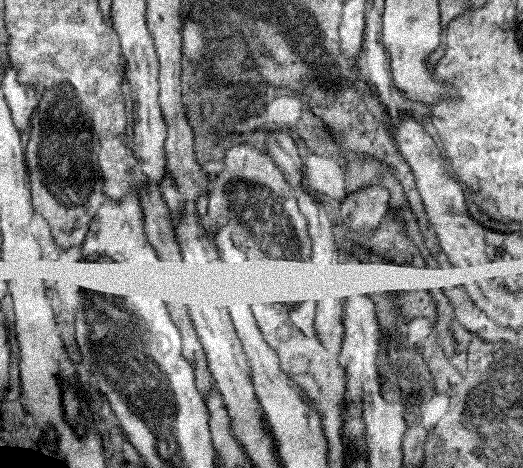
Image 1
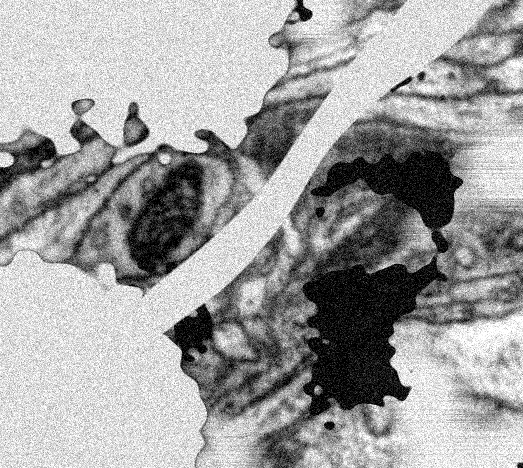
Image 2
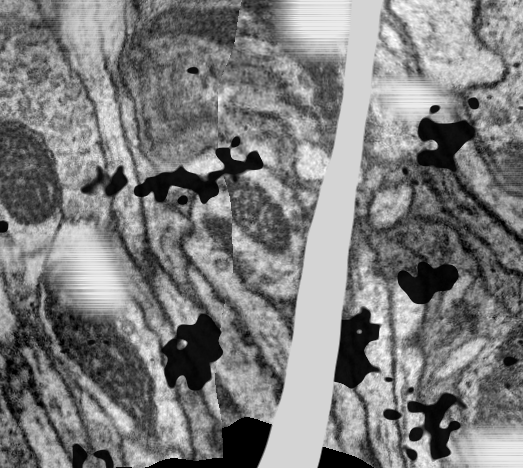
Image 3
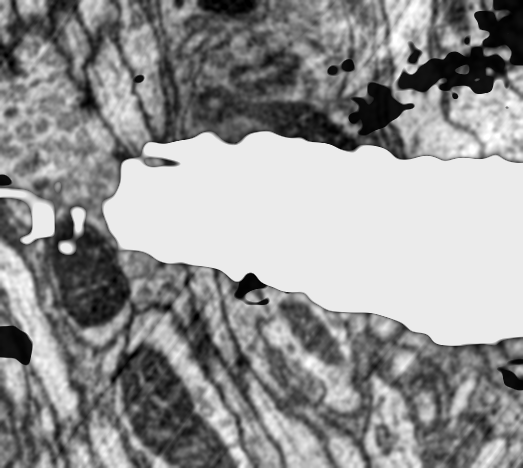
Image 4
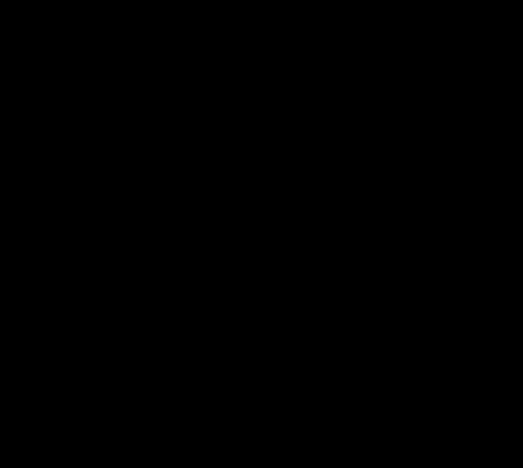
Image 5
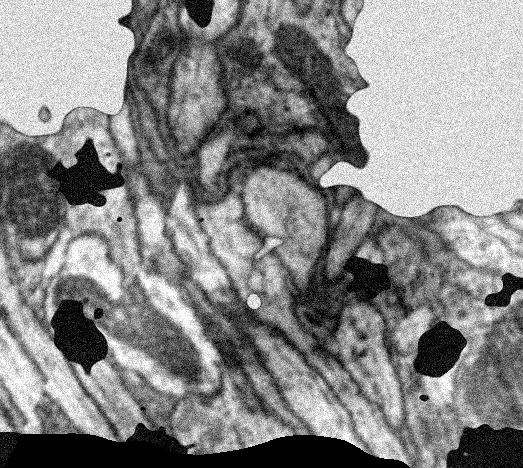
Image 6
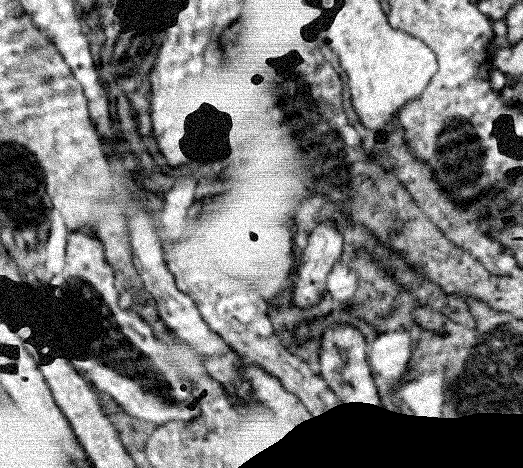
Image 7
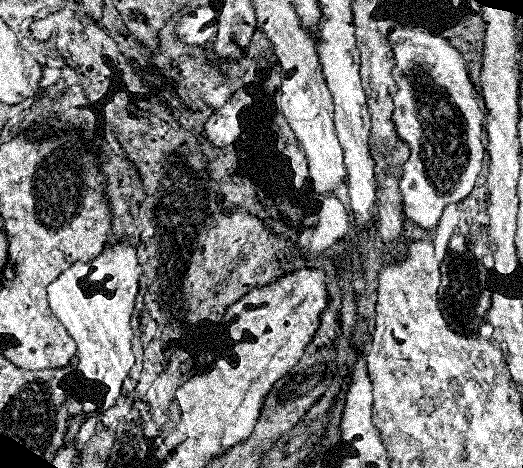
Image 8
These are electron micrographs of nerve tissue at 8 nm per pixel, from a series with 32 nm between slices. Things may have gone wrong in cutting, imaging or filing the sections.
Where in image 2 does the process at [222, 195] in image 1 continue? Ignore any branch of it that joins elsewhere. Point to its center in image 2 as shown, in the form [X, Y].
[171, 201]

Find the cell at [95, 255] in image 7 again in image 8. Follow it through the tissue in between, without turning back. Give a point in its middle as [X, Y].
[435, 115]

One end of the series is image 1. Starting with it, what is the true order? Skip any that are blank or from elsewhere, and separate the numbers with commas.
1, 2, 3, 4, 6, 7, 8

